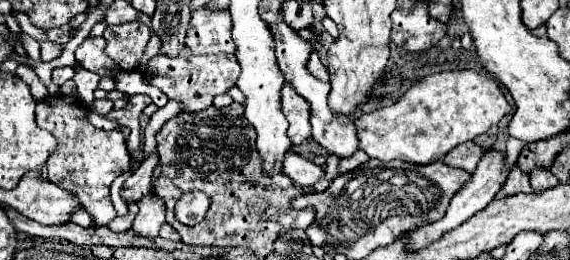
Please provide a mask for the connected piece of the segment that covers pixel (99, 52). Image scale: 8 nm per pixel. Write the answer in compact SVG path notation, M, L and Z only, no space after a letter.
M89 37L87 41L83 41L79 45L79 49L75 51L75 57L77 57L77 63L83 65L85 69L97 73L97 75L109 75L113 77L119 67L115 67L115 63L103 53L103 47L105 47L105 39L103 37Z

